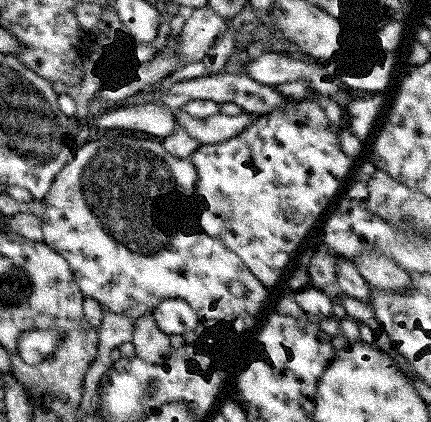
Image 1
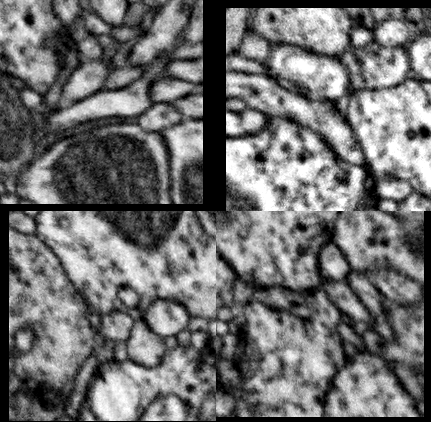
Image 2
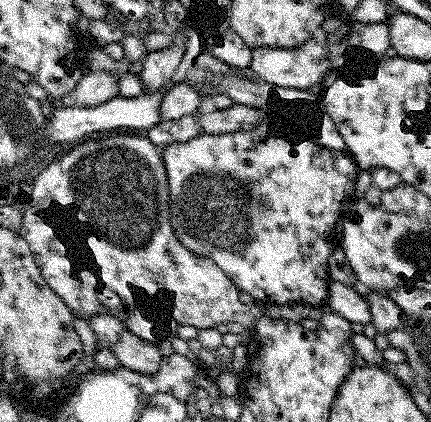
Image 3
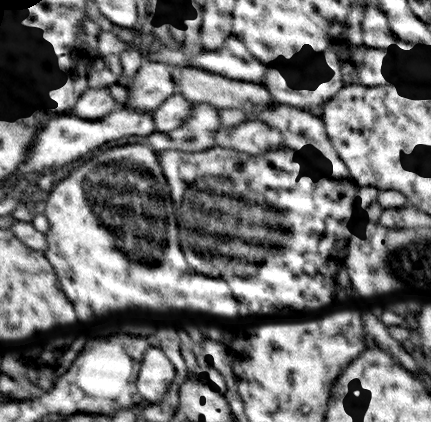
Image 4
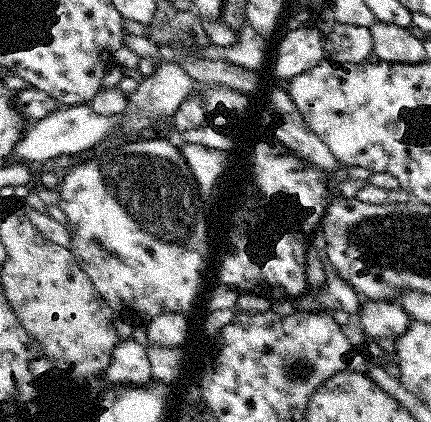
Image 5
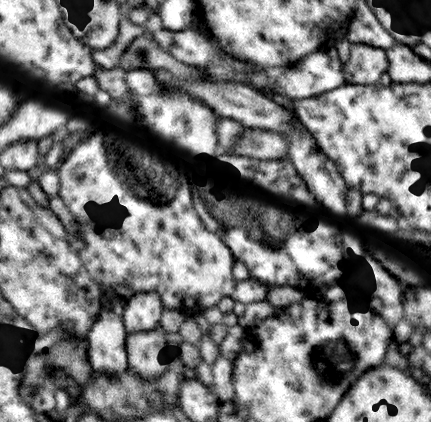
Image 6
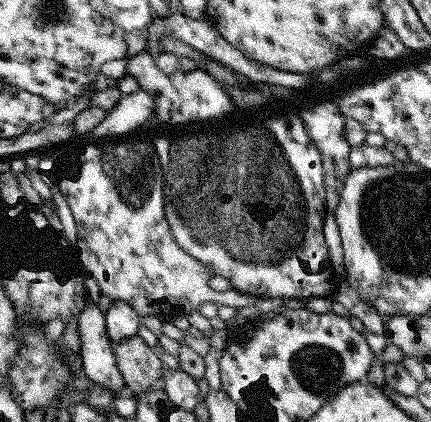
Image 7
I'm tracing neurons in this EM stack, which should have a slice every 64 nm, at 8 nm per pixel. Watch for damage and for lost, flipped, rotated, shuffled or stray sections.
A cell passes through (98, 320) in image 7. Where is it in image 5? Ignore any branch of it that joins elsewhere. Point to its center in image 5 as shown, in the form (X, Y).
(130, 366)

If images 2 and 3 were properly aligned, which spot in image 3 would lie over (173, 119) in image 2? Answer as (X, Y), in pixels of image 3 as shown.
(183, 137)

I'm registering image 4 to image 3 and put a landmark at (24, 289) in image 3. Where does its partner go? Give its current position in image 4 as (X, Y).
(49, 317)

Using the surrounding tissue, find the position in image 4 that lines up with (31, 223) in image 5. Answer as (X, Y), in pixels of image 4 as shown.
(20, 235)

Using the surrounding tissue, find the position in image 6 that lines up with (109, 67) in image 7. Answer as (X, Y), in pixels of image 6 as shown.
(82, 87)

